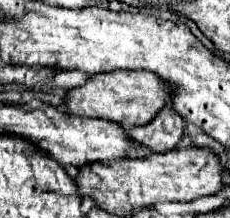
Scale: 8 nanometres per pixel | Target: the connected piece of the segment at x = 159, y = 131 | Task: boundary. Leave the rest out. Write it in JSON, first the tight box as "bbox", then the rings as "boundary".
{"bbox":[128,108,184,152],"boundary":[[[162,108],[158,116],[144,124],[128,130],[130,138],[148,146],[152,152],[168,152],[178,146],[184,134],[184,118],[172,108]]]}

